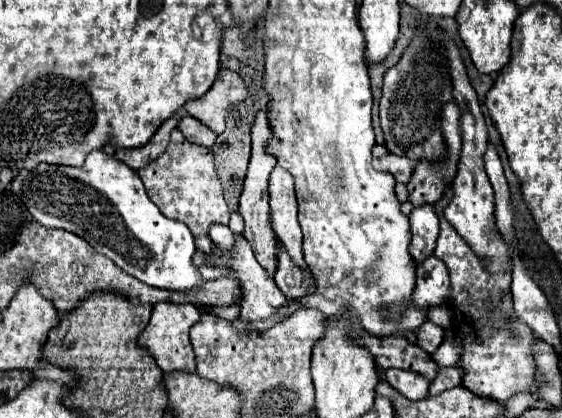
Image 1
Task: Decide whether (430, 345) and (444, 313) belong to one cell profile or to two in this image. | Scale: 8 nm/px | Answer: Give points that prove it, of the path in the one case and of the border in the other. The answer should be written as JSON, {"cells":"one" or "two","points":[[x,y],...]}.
{"cells":"two","points":[[427,319],[434,322],[434,324],[438,324],[438,326],[441,326],[444,329]]}

